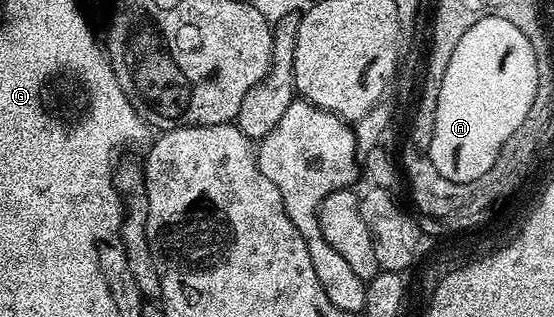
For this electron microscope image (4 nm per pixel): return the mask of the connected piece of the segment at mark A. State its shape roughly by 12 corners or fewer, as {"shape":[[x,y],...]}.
{"shape":[[484,16],[450,57],[426,149],[474,182],[526,122],[538,62]]}

